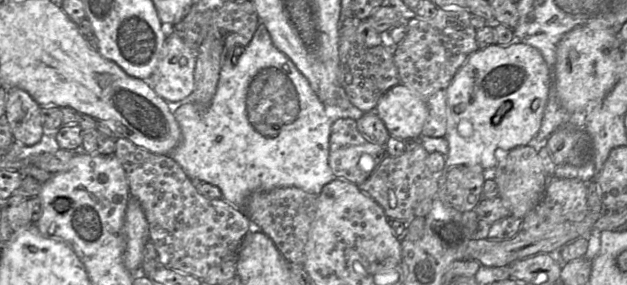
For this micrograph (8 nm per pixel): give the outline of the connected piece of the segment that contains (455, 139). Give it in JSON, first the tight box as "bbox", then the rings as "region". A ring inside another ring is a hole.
{"bbox":[445,40,551,173],"region":[[[515,40],[507,46],[493,44],[470,54],[447,88],[445,138],[449,150],[446,167],[464,165],[491,173],[503,153],[532,144],[541,127],[551,85],[550,70],[543,56],[536,48],[523,42]]]}

